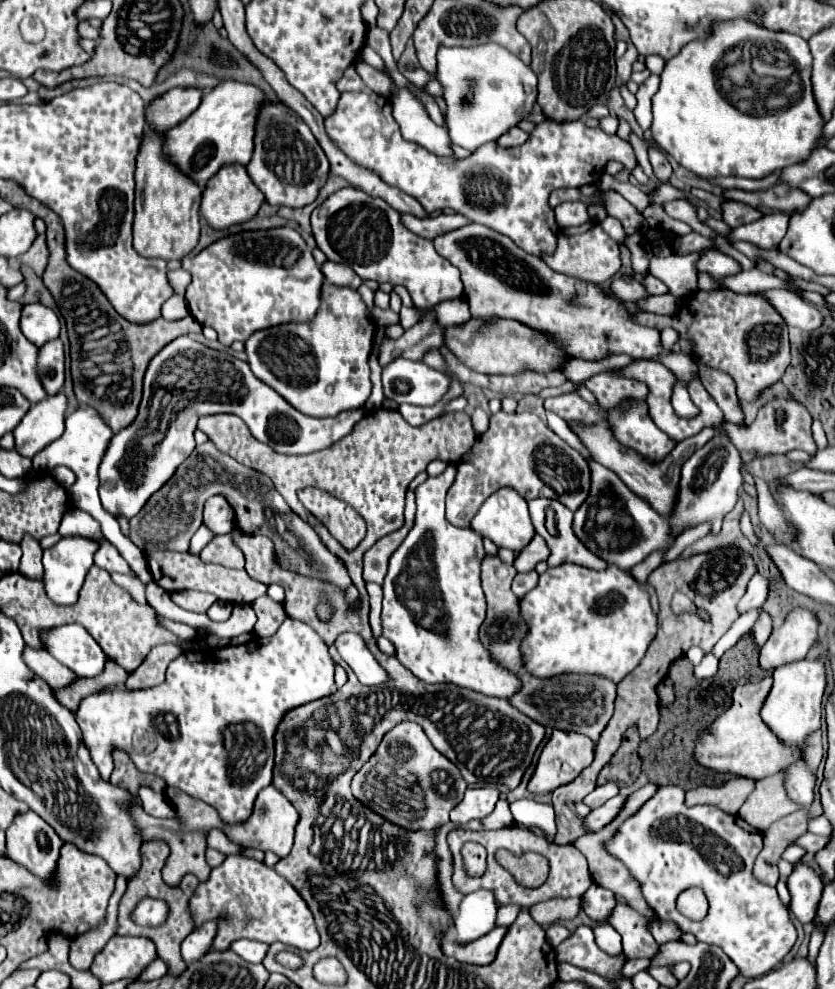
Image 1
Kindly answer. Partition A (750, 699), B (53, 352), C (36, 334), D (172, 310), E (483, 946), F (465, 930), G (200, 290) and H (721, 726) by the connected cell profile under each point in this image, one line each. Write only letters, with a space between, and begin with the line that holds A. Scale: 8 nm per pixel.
A H
B
C
D
E
F
G

